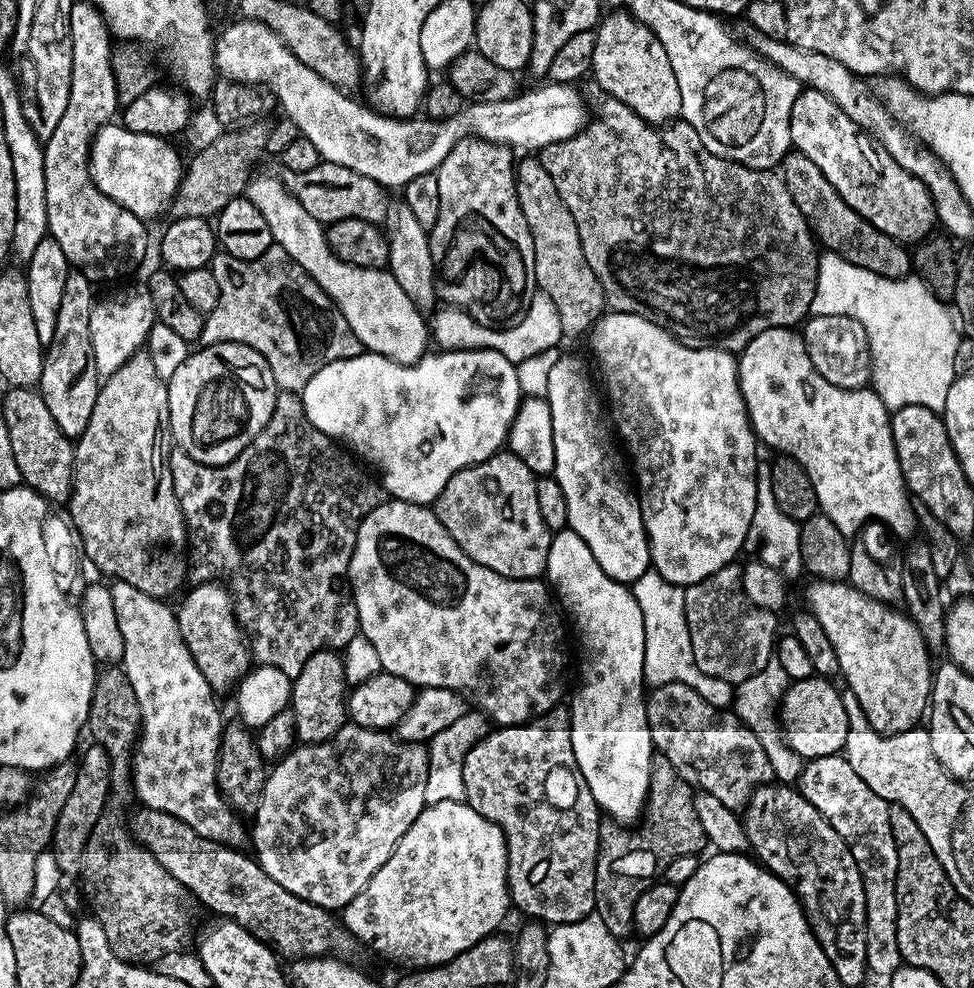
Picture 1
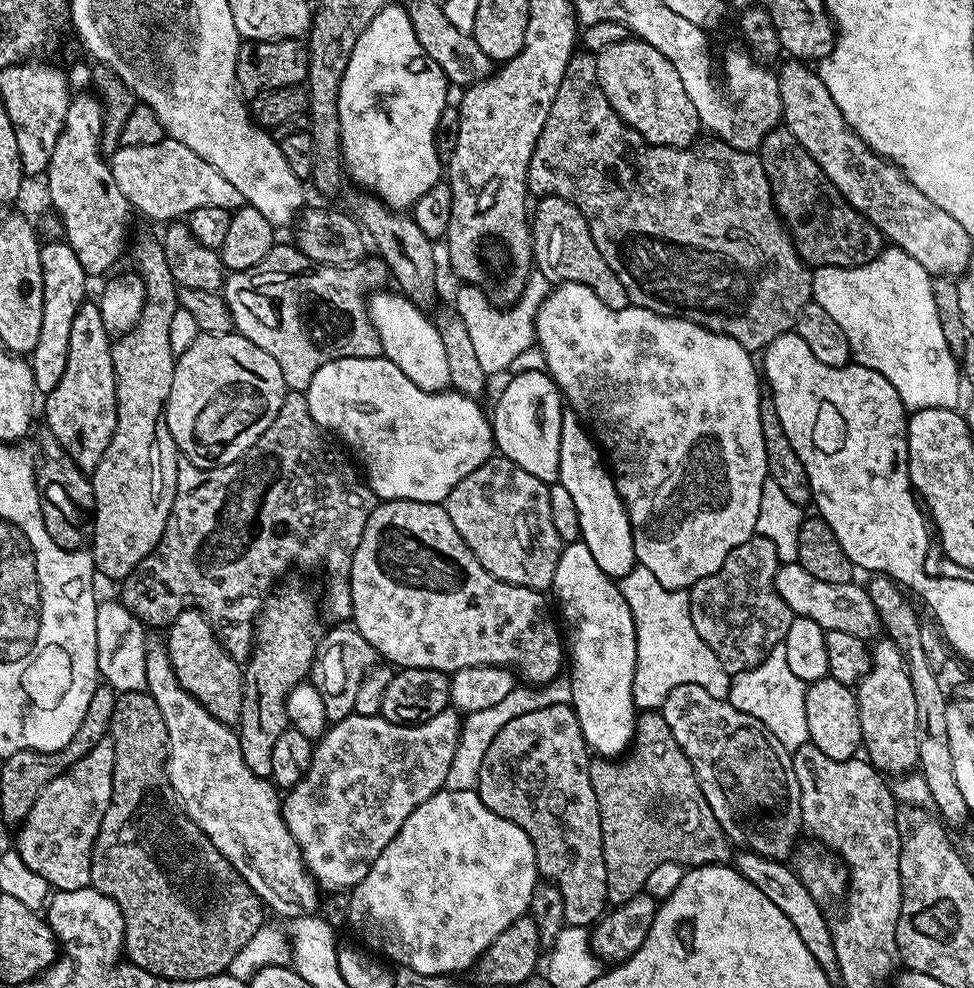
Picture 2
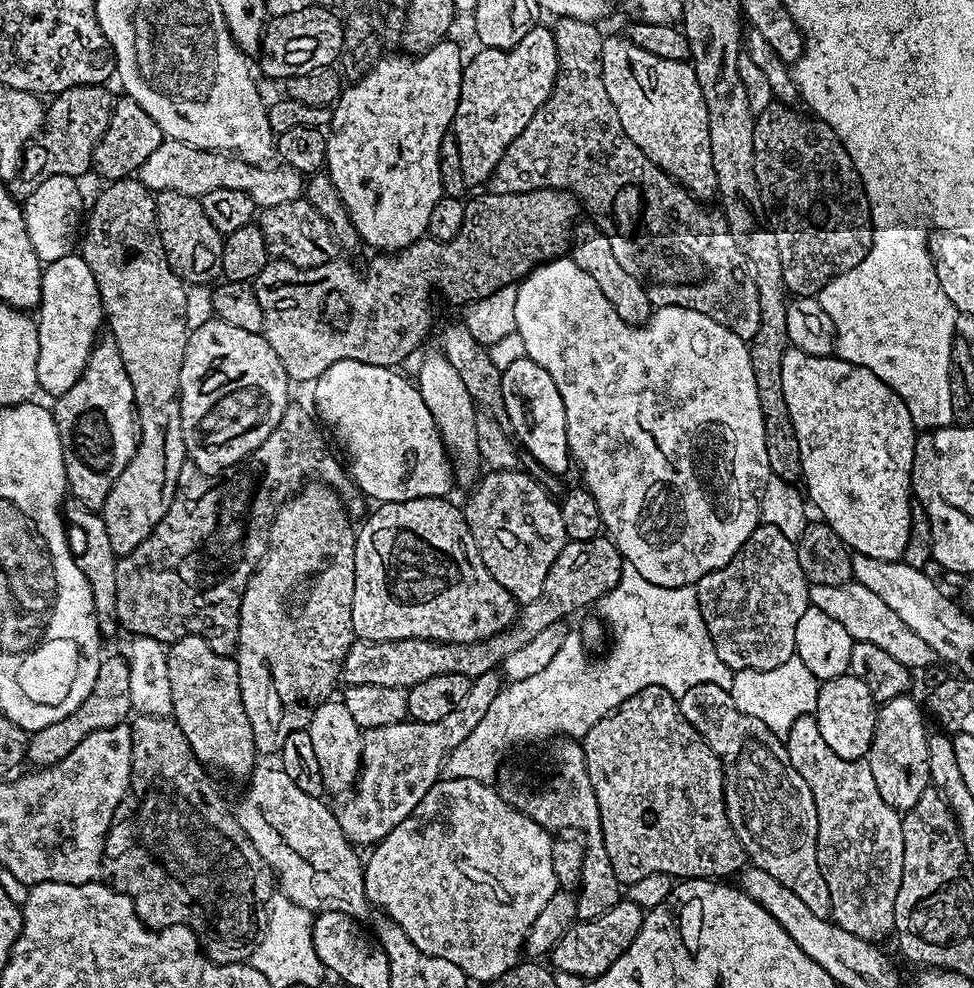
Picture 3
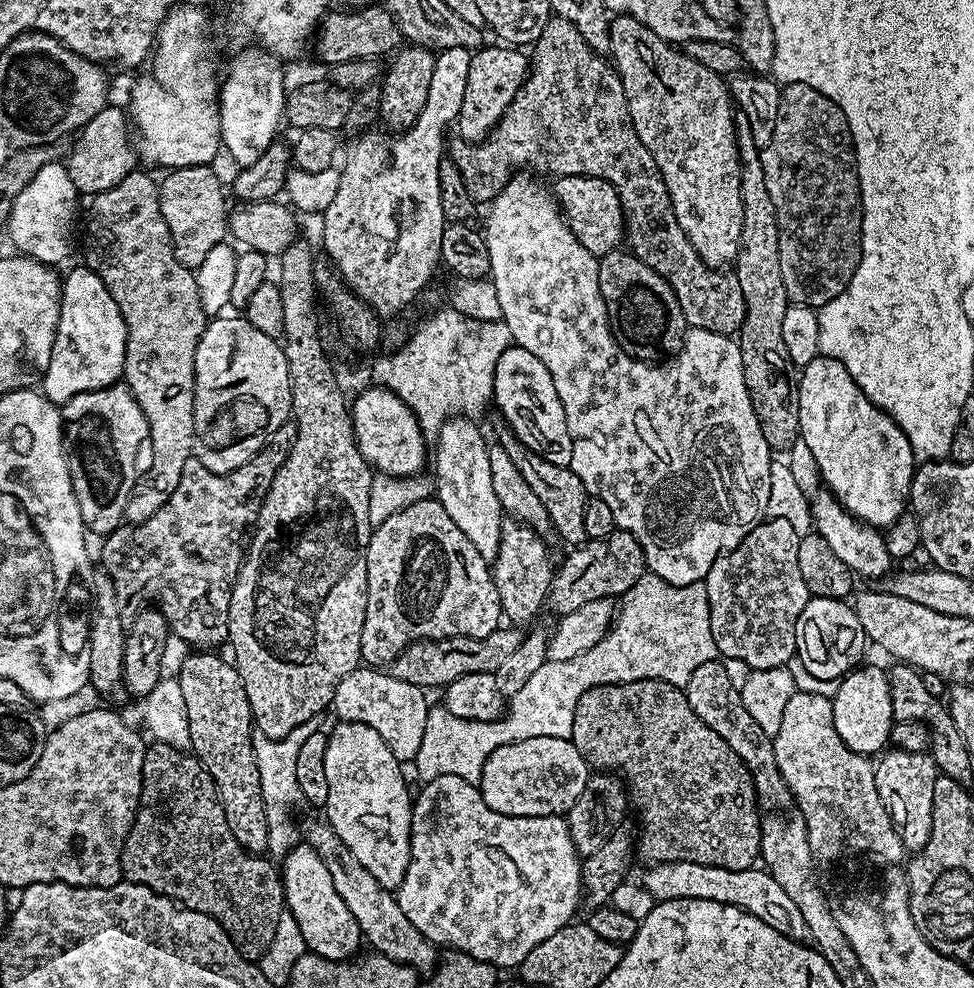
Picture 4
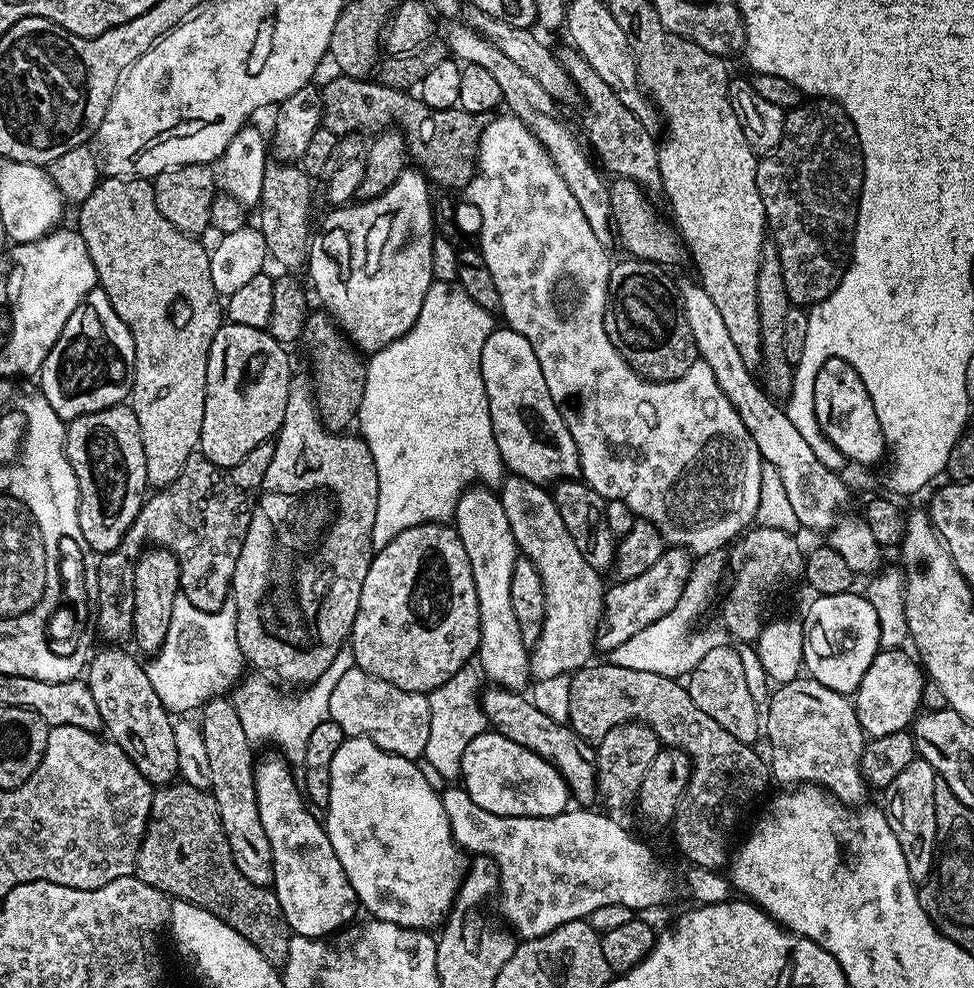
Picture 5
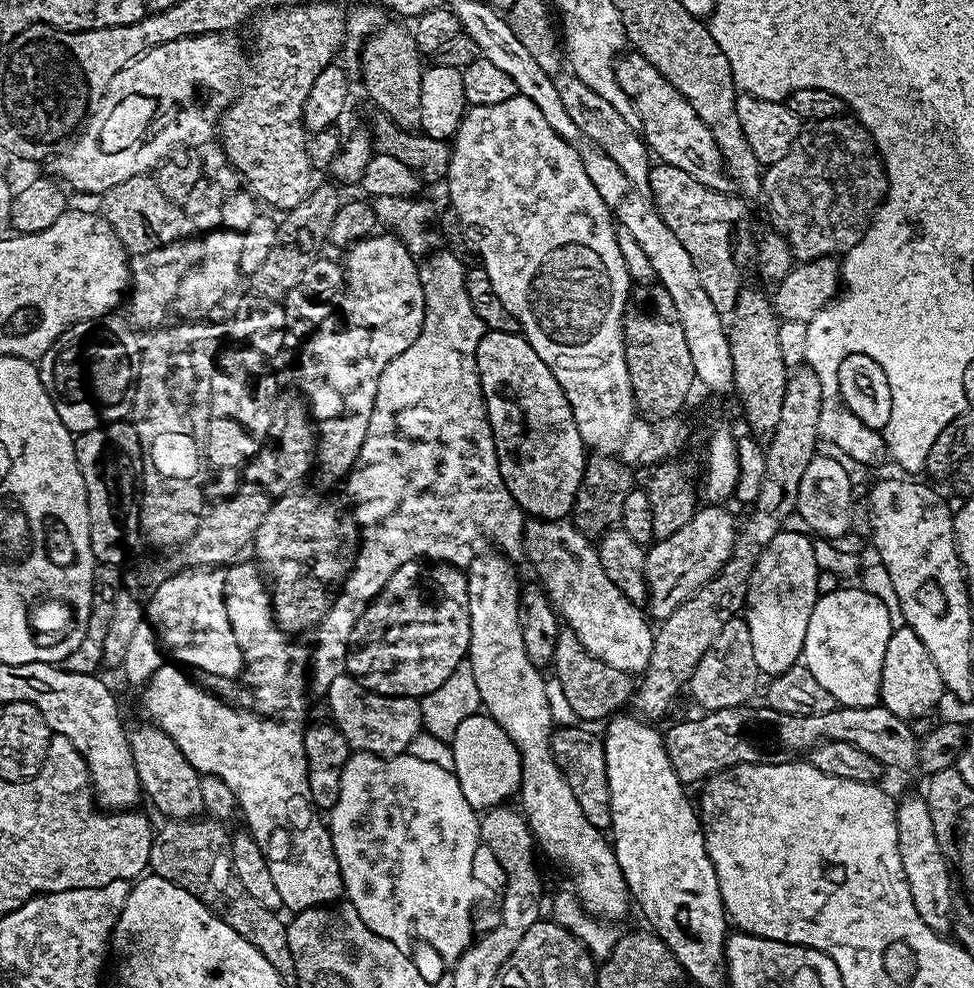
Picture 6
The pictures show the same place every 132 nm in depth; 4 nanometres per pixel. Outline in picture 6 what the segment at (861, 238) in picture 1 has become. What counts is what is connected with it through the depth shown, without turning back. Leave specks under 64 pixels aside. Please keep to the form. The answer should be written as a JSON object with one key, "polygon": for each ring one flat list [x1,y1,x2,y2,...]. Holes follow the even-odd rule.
{"polygon":[[847,115,814,121,801,127,798,138,794,138,785,156,767,165,762,172,762,196,768,199,771,227,780,233,800,262,851,252,872,223,887,192,888,175,884,173,884,162,876,151,875,139,859,120]]}

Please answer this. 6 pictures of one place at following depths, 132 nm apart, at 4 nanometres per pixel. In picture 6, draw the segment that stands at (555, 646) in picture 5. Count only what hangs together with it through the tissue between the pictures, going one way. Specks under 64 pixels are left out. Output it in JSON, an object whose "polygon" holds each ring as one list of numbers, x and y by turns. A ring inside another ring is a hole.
{"polygon":[[529,519,524,525,524,556,532,563,533,570,540,575,537,576,539,583,543,584,548,592,552,606,562,617,563,623,571,628,577,642,591,656,614,666,614,670,622,670,629,674,642,674,648,669,652,653,653,625,646,619,645,613,633,604,630,598,626,598,626,594,622,594,622,590,618,590,618,586,614,586,610,578,606,578,606,570,602,570,597,545,578,531,575,523,564,520]]}

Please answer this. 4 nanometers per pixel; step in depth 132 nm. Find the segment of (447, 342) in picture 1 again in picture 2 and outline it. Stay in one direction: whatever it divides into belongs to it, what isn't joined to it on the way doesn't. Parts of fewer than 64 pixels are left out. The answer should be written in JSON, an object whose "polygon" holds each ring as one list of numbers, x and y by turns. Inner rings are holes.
{"polygon":[[539,270,528,275,524,292,511,307,493,304,481,288,472,284,460,286,456,292,454,312,466,326,466,334,470,334,470,342,474,342,474,355,478,357,478,363,482,365,484,372,503,373,510,366,510,362,514,362,514,358,522,354,522,350,536,344,536,315,549,291,548,279]]}

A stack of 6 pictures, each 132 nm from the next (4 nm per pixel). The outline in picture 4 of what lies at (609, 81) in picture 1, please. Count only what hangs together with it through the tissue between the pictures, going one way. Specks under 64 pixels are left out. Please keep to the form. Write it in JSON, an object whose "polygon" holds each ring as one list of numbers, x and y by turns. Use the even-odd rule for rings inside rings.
{"polygon":[[613,15,608,25,608,33,612,43,610,60,624,87,632,125,642,142,642,146,646,146,646,150,650,150,650,158,654,158,654,162,666,182,666,190,670,194,674,218,678,218,678,226,682,226,686,238,690,238,690,246,694,246,694,250,698,254,698,258,702,258,702,262,706,262,709,268,727,269,735,261,740,249,740,239,742,238,742,190,740,189,740,152,736,149,734,105,731,101,725,77,708,70,700,62,691,60,679,47,669,44,667,40,658,38,658,34,654,34,654,30,650,30,642,22,638,22,638,18,633,16]]}

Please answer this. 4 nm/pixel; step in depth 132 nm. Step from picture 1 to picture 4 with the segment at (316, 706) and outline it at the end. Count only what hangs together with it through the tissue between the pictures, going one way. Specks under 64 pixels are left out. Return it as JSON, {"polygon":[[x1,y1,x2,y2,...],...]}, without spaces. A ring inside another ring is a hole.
{"polygon":[[617,530,601,540,588,540,569,552,572,553,565,558,564,565,555,569,552,589,548,592,547,611,556,612,557,617,586,606,586,602,623,597,646,574,642,546,629,532],[501,626,486,634,486,638,455,636,441,640,415,640,393,658,390,674,394,678,402,678,402,682,417,684,425,690,440,690,454,682,454,678,462,678,462,674,495,674,503,660,518,650,524,638,525,633,519,627]]}

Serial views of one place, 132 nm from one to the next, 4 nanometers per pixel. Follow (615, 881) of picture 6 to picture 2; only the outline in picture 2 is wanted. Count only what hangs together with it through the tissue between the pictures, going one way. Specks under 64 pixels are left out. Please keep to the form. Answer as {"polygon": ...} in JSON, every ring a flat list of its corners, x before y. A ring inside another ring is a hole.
{"polygon":[[376,290,367,297,368,317,372,320,372,325,376,327,376,333,380,335,380,347,383,355,414,382,423,392,443,392,451,385,450,362,446,362,446,346,442,346,442,334,435,323,428,321,428,316,423,307,417,306,403,294,397,294,395,291,384,292,388,290]]}

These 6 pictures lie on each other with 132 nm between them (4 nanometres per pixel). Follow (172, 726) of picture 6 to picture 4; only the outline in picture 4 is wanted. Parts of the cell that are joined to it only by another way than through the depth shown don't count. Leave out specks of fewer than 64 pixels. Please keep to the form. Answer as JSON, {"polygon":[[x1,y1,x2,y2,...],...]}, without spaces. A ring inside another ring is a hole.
{"polygon":[[300,842,290,849,288,856,282,860,282,879,284,903,302,930,307,951,313,956,331,960,353,959,361,951,360,927,354,914,350,914,350,906,346,906,342,900,342,894,338,894,334,888,334,878,330,878,328,863,316,853,311,843]]}

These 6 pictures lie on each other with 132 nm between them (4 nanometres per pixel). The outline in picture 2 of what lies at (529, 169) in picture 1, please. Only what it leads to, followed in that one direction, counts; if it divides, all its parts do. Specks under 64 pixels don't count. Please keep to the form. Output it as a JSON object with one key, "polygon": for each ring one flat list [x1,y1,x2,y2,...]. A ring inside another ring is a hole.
{"polygon":[[541,195,534,204,534,215,530,227,534,240,535,267,548,279,549,285,581,284,588,286,606,306,613,310,629,307,628,291,622,282,618,282,618,274,606,266,606,258,594,246,593,227,583,214,568,200,557,196]]}

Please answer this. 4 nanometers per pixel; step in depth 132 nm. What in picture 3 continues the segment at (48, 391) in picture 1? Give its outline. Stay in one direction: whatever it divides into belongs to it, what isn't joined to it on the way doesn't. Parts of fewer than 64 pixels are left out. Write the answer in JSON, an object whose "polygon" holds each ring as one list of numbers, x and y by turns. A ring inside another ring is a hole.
{"polygon":[[110,338,97,339,90,358,74,386,55,397,54,415,71,499,93,510,103,509,106,498,136,453,138,417,134,386,122,366,122,354]]}

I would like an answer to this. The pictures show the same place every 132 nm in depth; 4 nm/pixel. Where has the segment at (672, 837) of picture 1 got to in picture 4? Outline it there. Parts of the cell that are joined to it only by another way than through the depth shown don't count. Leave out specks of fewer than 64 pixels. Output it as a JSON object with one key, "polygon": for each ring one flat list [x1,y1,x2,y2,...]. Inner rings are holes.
{"polygon":[[635,680,625,684,603,684,597,688,586,690,582,698,578,698,578,706,574,710,574,726,570,737,572,744,582,754,584,761,588,763,589,769,603,770,613,774,622,774,630,789,630,804,633,809,640,811,640,816,644,819,644,825,638,828,638,856,644,860,649,860,649,865,655,866,666,862,698,862,702,866,722,866,726,870,746,870,753,867,760,860,760,808,756,805,756,787,752,781,750,770,726,746,698,714,690,706,685,689,683,687,667,684,665,680]]}

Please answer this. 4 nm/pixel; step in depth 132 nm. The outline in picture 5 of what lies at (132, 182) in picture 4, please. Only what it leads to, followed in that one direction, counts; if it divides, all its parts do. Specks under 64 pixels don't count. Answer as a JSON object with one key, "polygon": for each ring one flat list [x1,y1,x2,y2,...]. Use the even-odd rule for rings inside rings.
{"polygon":[[108,176,78,206,78,231,94,262,98,287,110,298,114,314,126,322,134,338,134,378,130,407,138,418,146,454,146,478,153,489,167,488,182,474,186,458,200,447,202,414,206,410,206,362,210,342,222,323,222,300,210,278,210,252,194,236,178,230,158,210,151,183,144,178]]}

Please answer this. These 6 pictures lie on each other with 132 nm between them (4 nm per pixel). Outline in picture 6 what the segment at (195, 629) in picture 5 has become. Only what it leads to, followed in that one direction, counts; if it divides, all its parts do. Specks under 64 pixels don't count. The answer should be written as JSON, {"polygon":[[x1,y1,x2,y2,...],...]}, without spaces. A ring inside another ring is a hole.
{"polygon":[[219,567,174,572,151,593,146,604,146,622,140,624,138,630,134,630,134,638,130,638,122,672,140,686,167,660,192,670,201,668,201,673,210,676,236,678,241,675,244,655,226,614,224,572]]}

